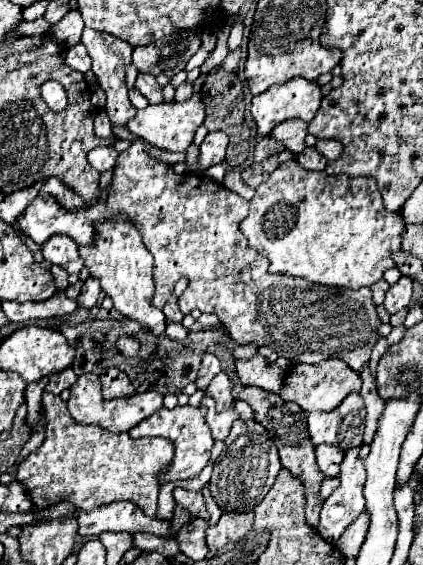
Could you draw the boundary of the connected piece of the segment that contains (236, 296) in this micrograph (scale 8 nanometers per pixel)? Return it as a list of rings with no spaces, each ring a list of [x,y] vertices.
[[[133,142],[131,148],[125,150],[125,152],[121,152],[119,158],[117,158],[115,172],[113,172],[113,180],[111,180],[111,192],[109,192],[109,196],[107,196],[105,202],[99,200],[97,204],[93,204],[93,206],[89,206],[89,208],[67,210],[67,208],[63,208],[51,194],[41,194],[41,196],[37,196],[37,198],[27,206],[27,210],[19,216],[19,228],[21,228],[25,234],[29,234],[29,238],[35,240],[37,244],[47,242],[47,240],[49,240],[51,236],[55,236],[55,234],[67,234],[71,240],[77,242],[77,246],[89,246],[89,244],[95,240],[95,226],[97,226],[99,222],[101,222],[101,224],[103,224],[103,222],[113,222],[117,216],[125,216],[127,222],[131,222],[131,224],[139,230],[145,248],[147,248],[147,250],[153,254],[153,258],[155,258],[155,266],[153,266],[155,298],[153,298],[153,302],[157,304],[157,308],[163,308],[163,306],[167,304],[167,300],[169,300],[171,294],[173,294],[175,282],[177,282],[181,276],[185,276],[185,278],[189,278],[189,286],[187,286],[187,290],[177,298],[181,312],[183,312],[183,314],[189,314],[189,310],[199,308],[201,312],[211,312],[211,314],[215,314],[215,316],[221,320],[221,324],[225,326],[225,330],[231,334],[231,338],[233,338],[237,344],[255,344],[255,346],[273,348],[279,356],[285,356],[287,360],[291,360],[291,362],[295,362],[295,364],[317,364],[317,362],[327,360],[327,358],[341,358],[347,366],[351,366],[351,370],[361,372],[361,370],[367,366],[367,360],[369,360],[369,356],[371,356],[373,346],[375,346],[375,344],[379,342],[379,338],[381,338],[381,334],[379,334],[381,318],[379,318],[377,312],[375,312],[375,302],[373,302],[373,298],[371,298],[371,290],[369,290],[369,288],[359,288],[359,290],[331,288],[331,286],[319,286],[319,284],[313,284],[313,282],[307,282],[307,280],[301,280],[301,278],[293,278],[293,276],[279,276],[279,274],[275,276],[275,274],[269,274],[269,272],[267,272],[267,258],[259,256],[257,250],[249,248],[249,246],[247,246],[247,240],[245,240],[243,234],[239,232],[239,222],[247,216],[247,210],[249,210],[249,202],[247,202],[245,198],[241,198],[239,194],[227,190],[223,184],[219,184],[219,182],[215,182],[215,180],[211,180],[211,178],[207,178],[207,176],[203,176],[203,174],[195,174],[195,172],[175,174],[173,168],[171,168],[169,164],[163,164],[163,162],[153,160],[153,158],[145,152],[143,142]]]

